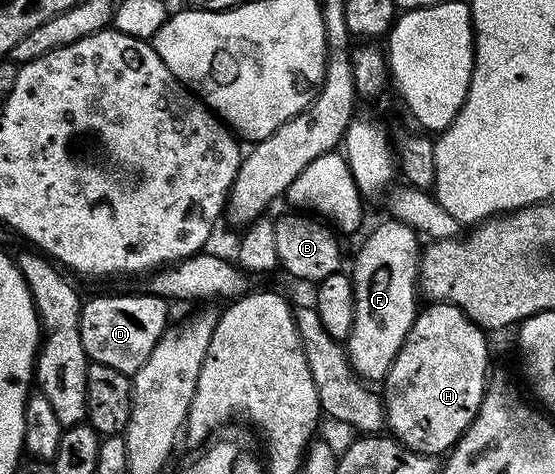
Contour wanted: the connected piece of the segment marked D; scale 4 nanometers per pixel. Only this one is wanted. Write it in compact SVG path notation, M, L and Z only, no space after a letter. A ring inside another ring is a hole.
M101 294L81 307L83 348L90 362L107 364L132 376L151 356L155 344L165 334L170 303L157 294Z

